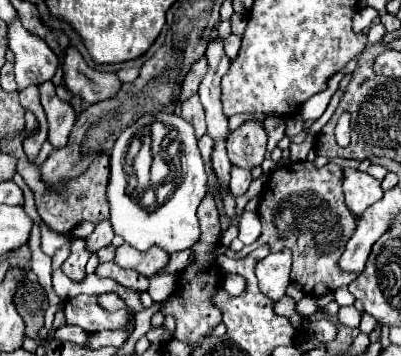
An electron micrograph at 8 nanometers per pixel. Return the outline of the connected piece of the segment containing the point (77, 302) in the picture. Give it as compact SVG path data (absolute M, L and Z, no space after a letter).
M77 295L65 301L65 317L67 323L79 325L87 333L97 333L103 329L127 329L129 327L129 309L121 309L119 313L105 313L95 295Z

